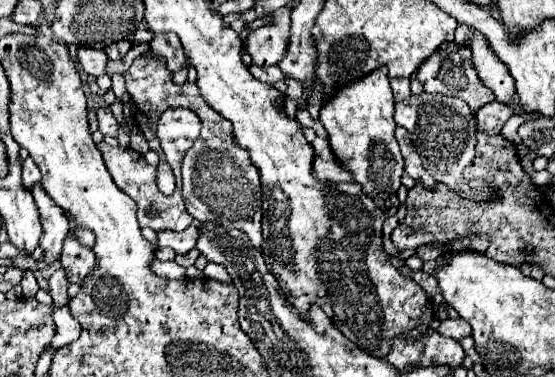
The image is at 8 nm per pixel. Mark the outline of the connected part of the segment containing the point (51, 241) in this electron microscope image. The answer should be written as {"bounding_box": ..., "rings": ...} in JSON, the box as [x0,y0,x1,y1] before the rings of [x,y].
{"bounding_box":[32,184,68,262],"rings":[[[40,184],[32,186],[32,196],[38,204],[40,212],[40,222],[42,222],[42,238],[40,238],[40,248],[44,250],[44,262],[54,262],[60,258],[62,252],[62,242],[68,236],[68,218],[52,200],[48,200],[48,194],[42,190]]]}

